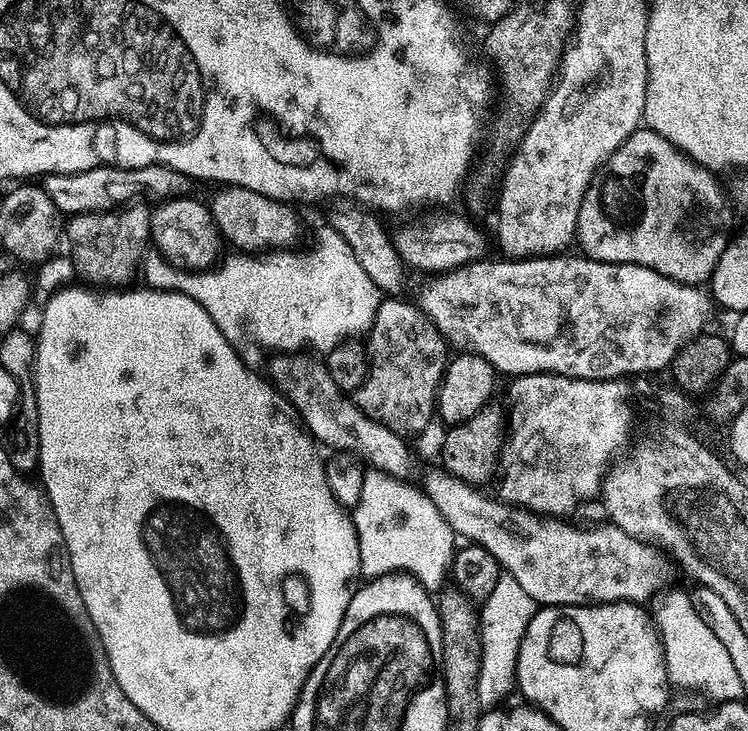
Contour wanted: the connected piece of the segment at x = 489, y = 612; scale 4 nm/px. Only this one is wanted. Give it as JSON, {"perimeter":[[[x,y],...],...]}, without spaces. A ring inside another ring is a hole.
{"perimeter":[[[507,574],[501,575],[494,590],[479,605],[482,666],[478,670],[478,702],[481,709],[499,709],[505,703],[503,700],[511,692],[517,691],[518,650],[522,646],[526,626],[530,626],[537,611],[536,600],[530,598],[530,594],[526,594],[526,590],[522,590],[522,586],[518,586],[518,582],[514,582],[514,578]]]}

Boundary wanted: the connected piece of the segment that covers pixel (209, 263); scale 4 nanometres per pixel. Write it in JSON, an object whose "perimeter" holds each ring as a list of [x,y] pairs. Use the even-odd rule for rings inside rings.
{"perimeter":[[[192,199],[166,200],[153,207],[150,212],[152,218],[150,240],[155,251],[176,267],[183,270],[208,270],[221,259],[222,237],[220,231],[216,229],[216,223],[212,221],[211,207],[207,203],[199,204]]]}

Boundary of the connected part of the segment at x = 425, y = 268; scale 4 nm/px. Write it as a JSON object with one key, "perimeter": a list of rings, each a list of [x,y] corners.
{"perimeter":[[[448,212],[432,215],[423,226],[416,224],[395,233],[393,246],[407,269],[424,272],[426,276],[452,271],[466,263],[483,259],[487,253],[483,234],[464,217]]]}

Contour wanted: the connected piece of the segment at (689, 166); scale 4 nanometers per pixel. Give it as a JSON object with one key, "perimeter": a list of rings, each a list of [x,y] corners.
{"perimeter":[[[644,126],[630,134],[622,146],[609,154],[594,174],[578,210],[576,240],[589,260],[611,264],[646,266],[663,276],[679,278],[697,286],[712,279],[712,272],[730,241],[732,212],[711,171],[689,160],[666,138]]]}

